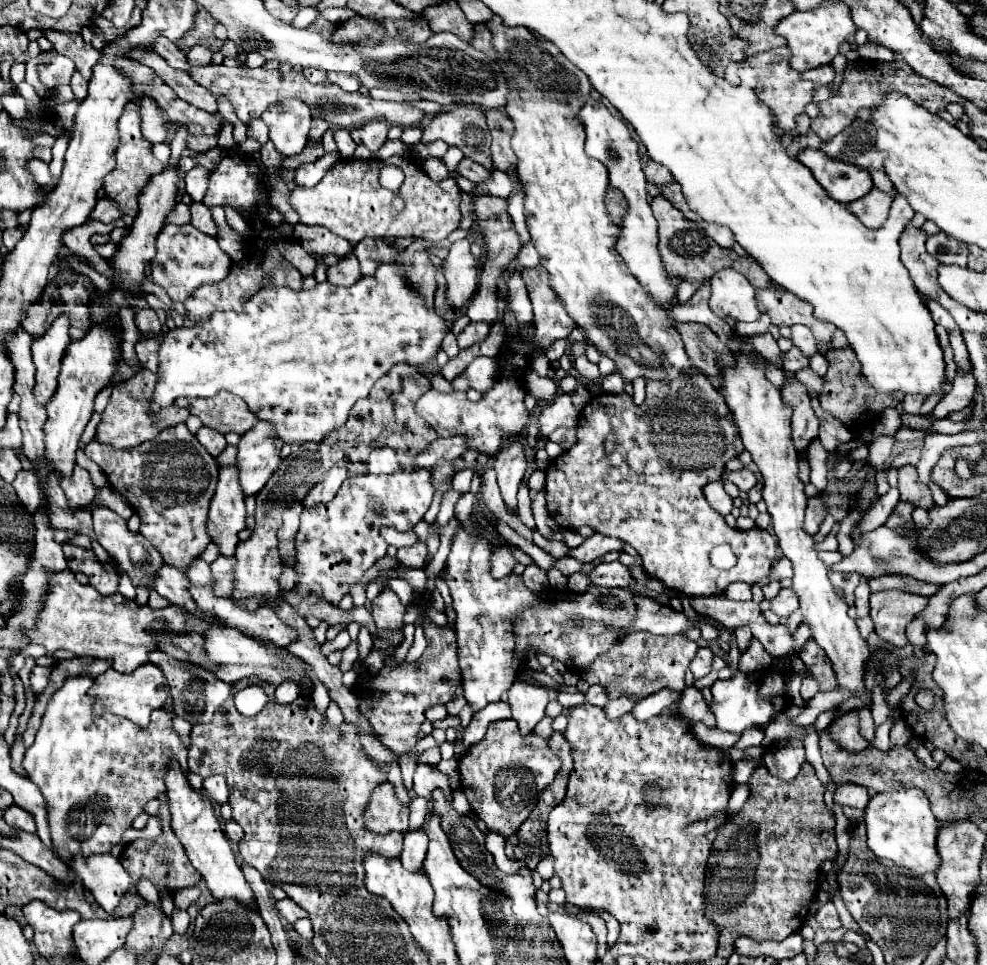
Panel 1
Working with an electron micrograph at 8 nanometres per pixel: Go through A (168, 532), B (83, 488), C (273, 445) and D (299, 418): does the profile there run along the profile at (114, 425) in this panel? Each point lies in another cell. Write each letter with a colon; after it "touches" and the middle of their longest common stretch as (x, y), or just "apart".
A: touches (120, 449)
B: apart
C: apart
D: touches (149, 408)

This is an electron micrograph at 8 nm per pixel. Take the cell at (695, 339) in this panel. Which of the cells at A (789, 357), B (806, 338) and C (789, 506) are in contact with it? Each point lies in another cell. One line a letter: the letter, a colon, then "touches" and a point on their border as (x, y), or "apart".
A: apart
B: apart
C: touches (727, 366)

